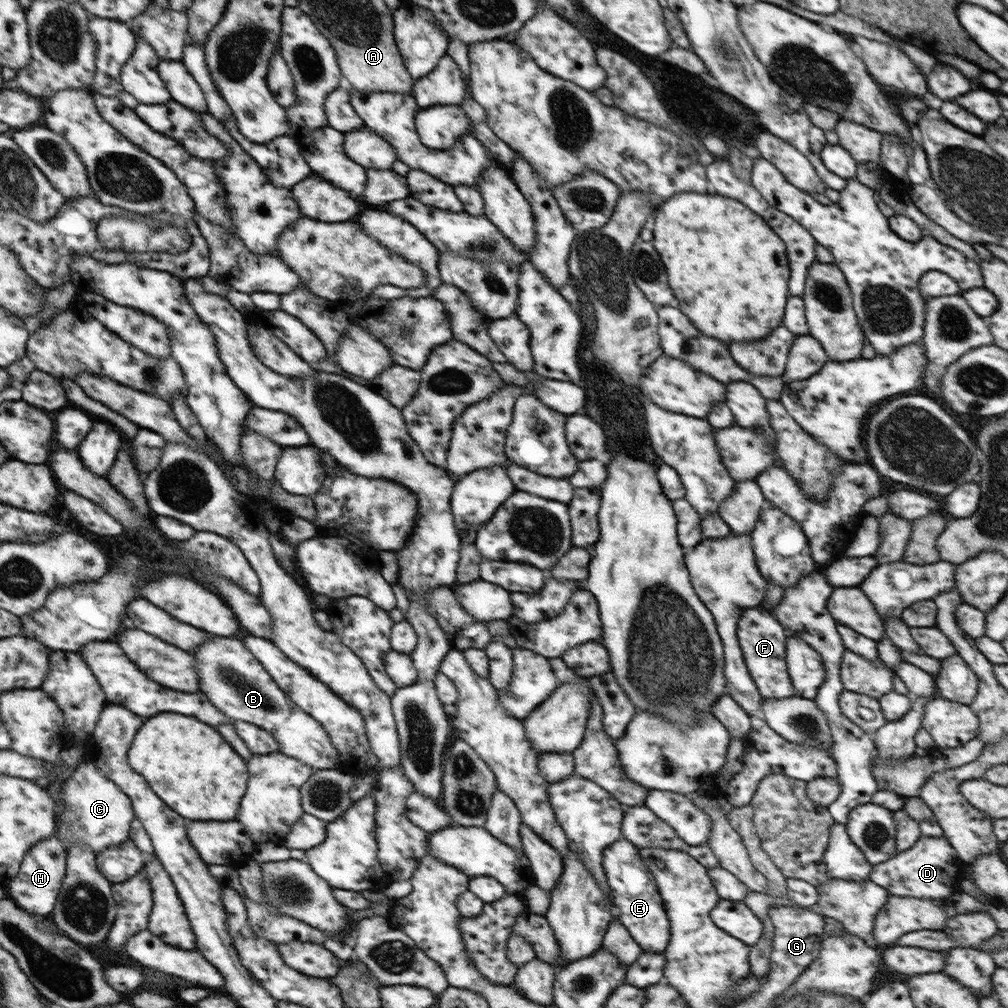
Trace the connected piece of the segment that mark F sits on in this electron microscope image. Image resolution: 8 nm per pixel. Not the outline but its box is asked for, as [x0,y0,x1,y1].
[737,606,796,699]

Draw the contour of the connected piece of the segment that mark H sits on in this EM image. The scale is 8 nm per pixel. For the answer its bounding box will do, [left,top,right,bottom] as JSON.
[7,836,67,916]

